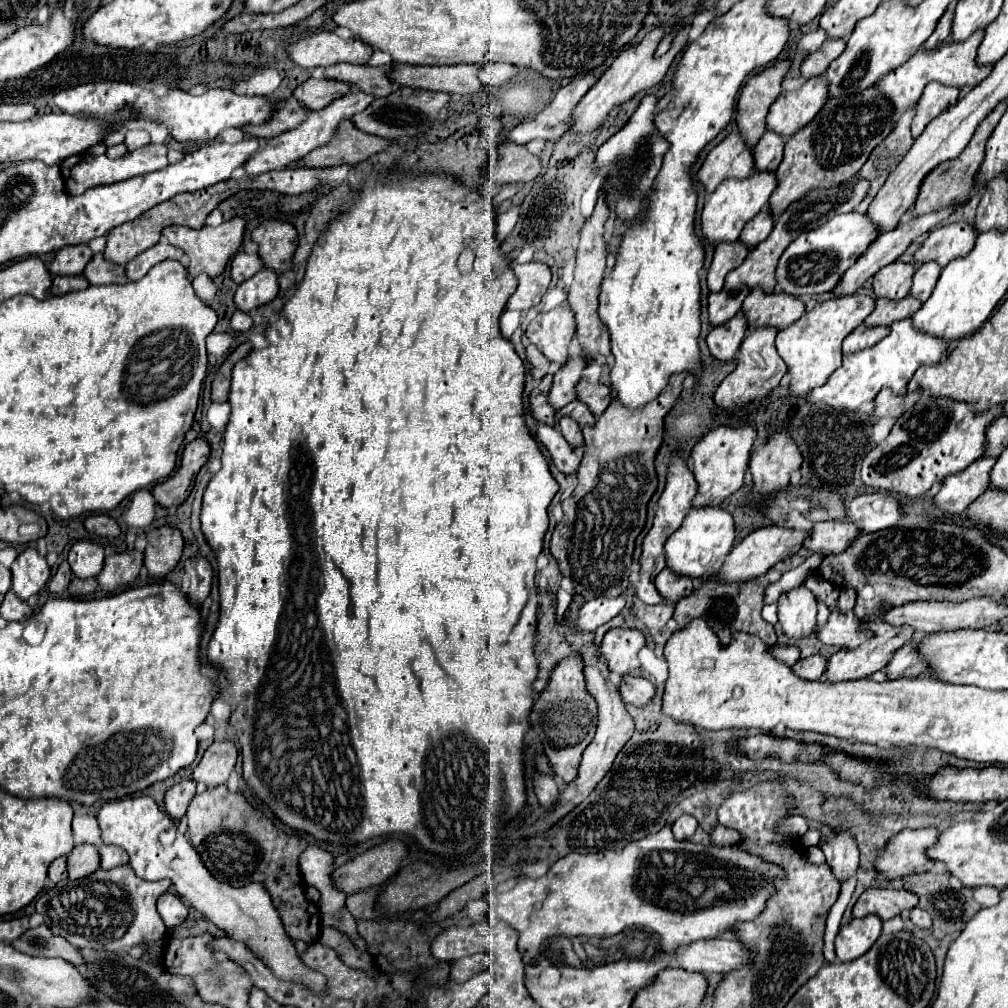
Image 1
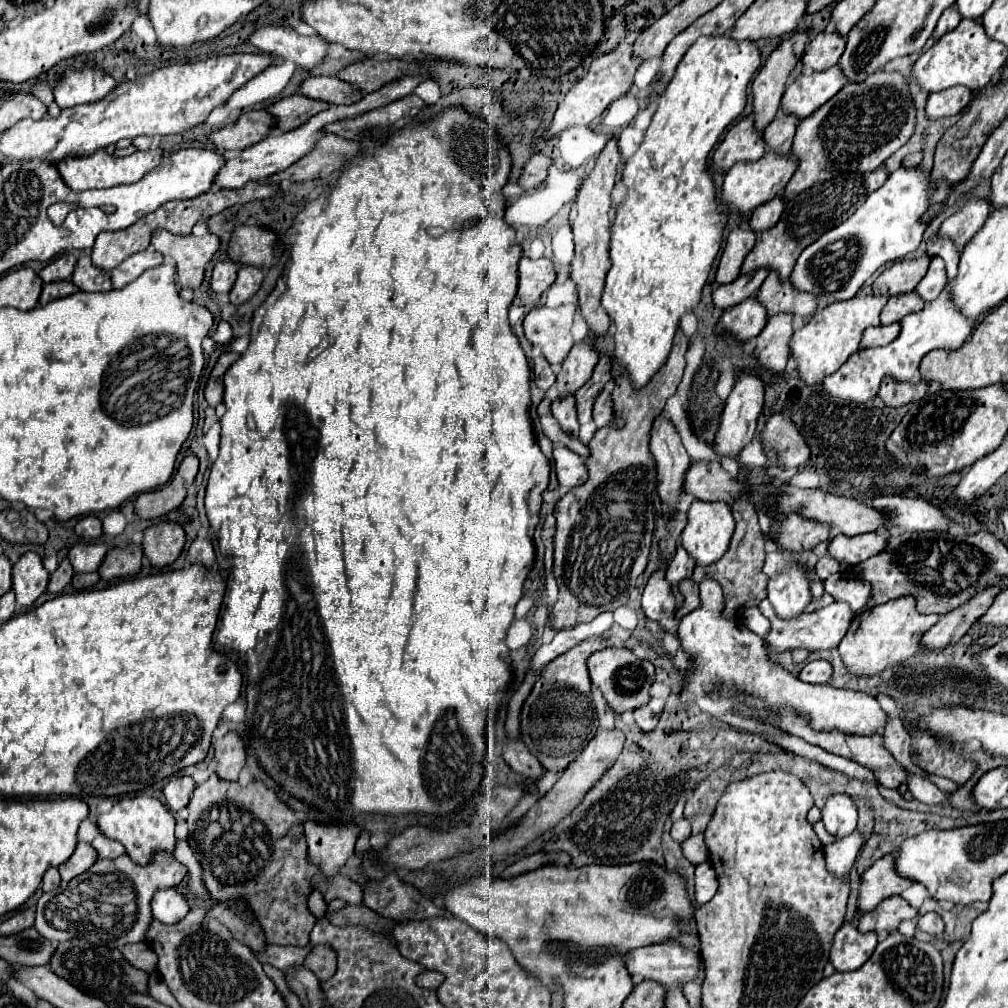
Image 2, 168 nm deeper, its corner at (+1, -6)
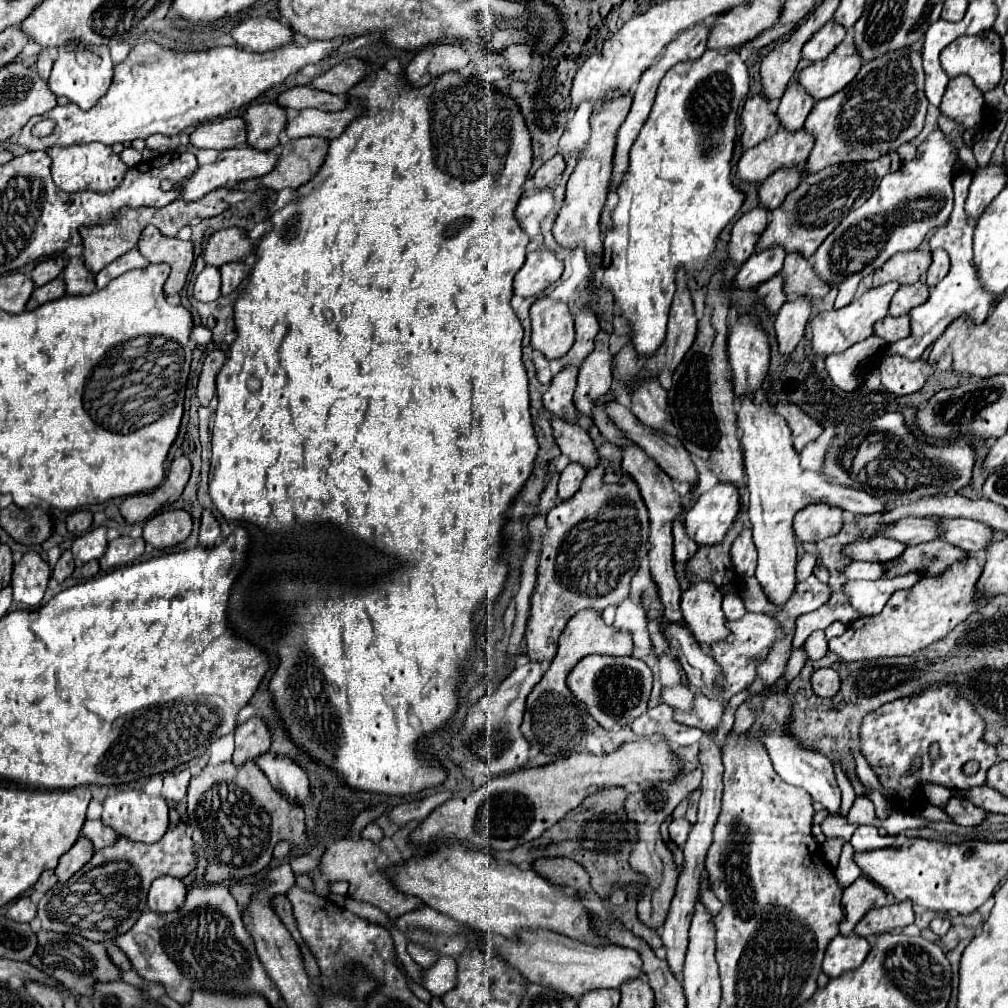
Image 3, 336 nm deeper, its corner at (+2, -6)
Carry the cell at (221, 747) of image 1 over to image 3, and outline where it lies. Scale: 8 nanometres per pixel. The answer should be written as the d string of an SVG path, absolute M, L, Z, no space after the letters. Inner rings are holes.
M250 718L244 724L240 724L240 728L236 728L234 732L236 736L236 750L234 750L234 764L244 764L246 760L254 760L260 754L268 752L270 744L272 744L272 734L270 728L266 724L264 718Z

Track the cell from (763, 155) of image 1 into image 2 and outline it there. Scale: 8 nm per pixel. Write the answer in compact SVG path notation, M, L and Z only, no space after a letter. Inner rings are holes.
M785 114L775 116L775 120L763 132L763 140L765 140L769 152L787 154L791 150L795 126L797 126L797 118L785 116Z

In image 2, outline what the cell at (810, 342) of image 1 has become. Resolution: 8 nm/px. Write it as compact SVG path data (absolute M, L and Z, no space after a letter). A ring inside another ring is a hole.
M873 294L855 296L851 300L833 302L823 310L817 310L803 328L793 332L789 342L791 358L795 358L797 362L799 378L807 386L813 386L821 384L827 376L837 372L847 362L847 358L859 350L863 330L869 326L879 326L879 314L881 308L887 304L887 300L889 300L887 296L873 296Z

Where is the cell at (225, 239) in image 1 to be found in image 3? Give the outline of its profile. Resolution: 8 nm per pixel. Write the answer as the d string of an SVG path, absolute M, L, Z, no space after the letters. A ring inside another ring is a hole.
M146 226L136 248L142 252L142 256L148 262L152 262L152 264L164 262L172 268L172 272L164 284L164 294L170 296L170 294L176 294L182 290L188 270L192 266L194 246L190 240L182 242L178 238L166 238L158 232L156 226Z

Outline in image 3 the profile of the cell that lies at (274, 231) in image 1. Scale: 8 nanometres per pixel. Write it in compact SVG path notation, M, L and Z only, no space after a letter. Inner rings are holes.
M224 228L214 232L204 246L204 262L208 266L222 266L226 262L238 262L254 252L254 242L242 228Z

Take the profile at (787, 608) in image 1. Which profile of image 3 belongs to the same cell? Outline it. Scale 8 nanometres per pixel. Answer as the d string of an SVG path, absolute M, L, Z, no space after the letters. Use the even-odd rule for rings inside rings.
M748 394L738 398L738 430L740 430L740 446L744 452L744 472L746 472L746 486L750 492L750 506L748 506L748 518L752 524L752 532L754 532L754 544L758 550L758 568L756 568L756 578L762 586L762 590L766 592L766 596L776 604L784 604L792 592L794 592L794 584L796 584L796 540L794 540L794 530L792 530L792 518L794 514L804 508L806 504L816 504L816 502L828 502L832 506L840 506L846 512L852 512L854 516L862 516L862 514L874 514L874 512L886 512L884 502L876 500L874 496L866 494L866 492L858 492L846 486L836 486L828 480L824 480L820 474L812 472L812 470L804 470L800 466L800 456L792 446L792 434L788 428L788 422L776 414L772 410L772 406L768 404L768 398L762 396L760 404L758 404L758 396L756 394Z

